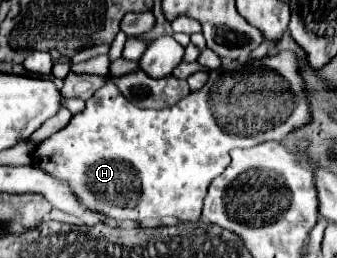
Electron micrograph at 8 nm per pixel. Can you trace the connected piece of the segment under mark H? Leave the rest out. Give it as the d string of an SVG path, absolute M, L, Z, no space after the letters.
M285 49L261 59L221 63L221 67L209 71L205 87L191 91L171 109L151 111L133 107L133 103L113 87L113 81L107 79L105 85L87 99L83 113L73 115L61 131L37 145L31 155L31 165L47 175L67 181L69 189L85 209L109 219L141 223L145 219L175 217L179 221L195 221L201 217L209 183L229 165L231 149L255 147L265 141L283 141L289 133L311 121L311 105L305 81L299 75L297 55Z

